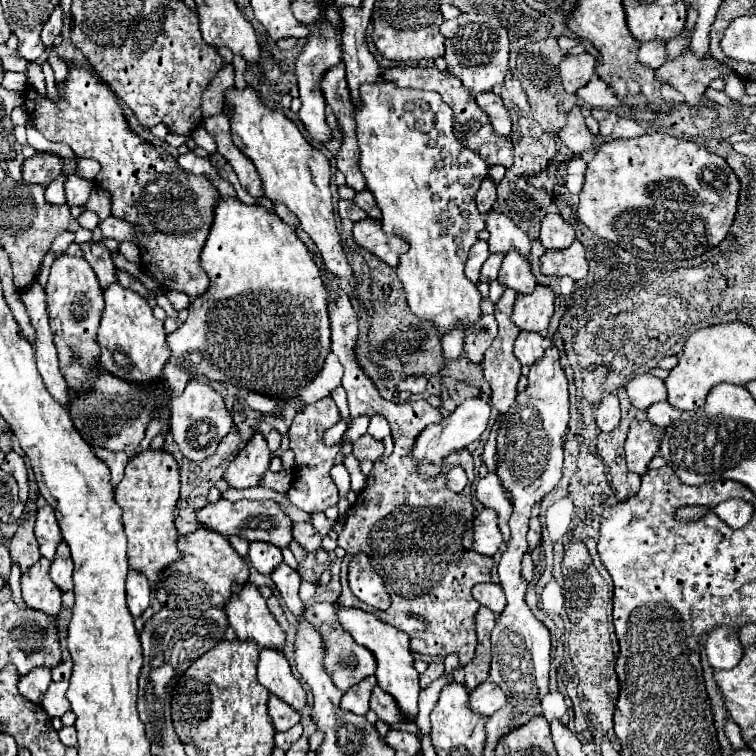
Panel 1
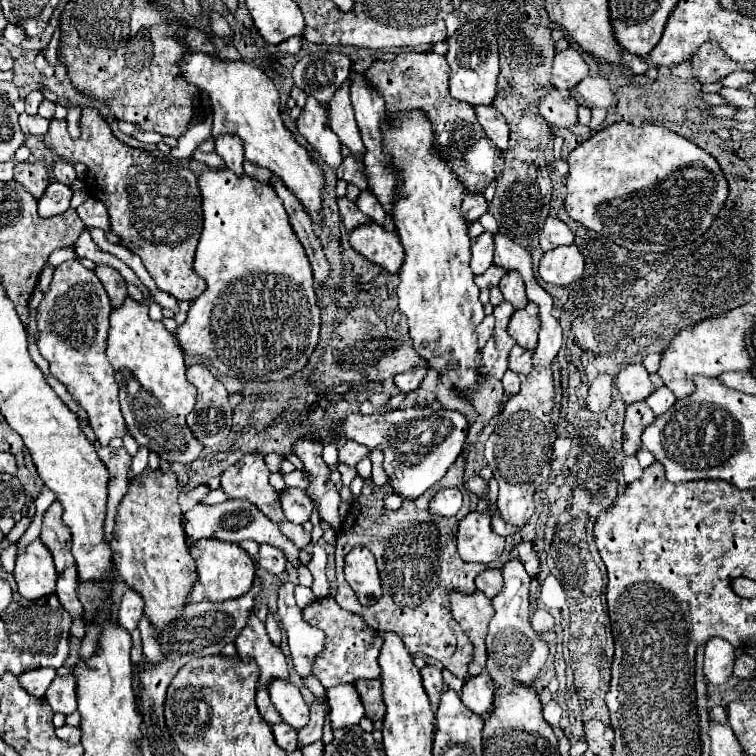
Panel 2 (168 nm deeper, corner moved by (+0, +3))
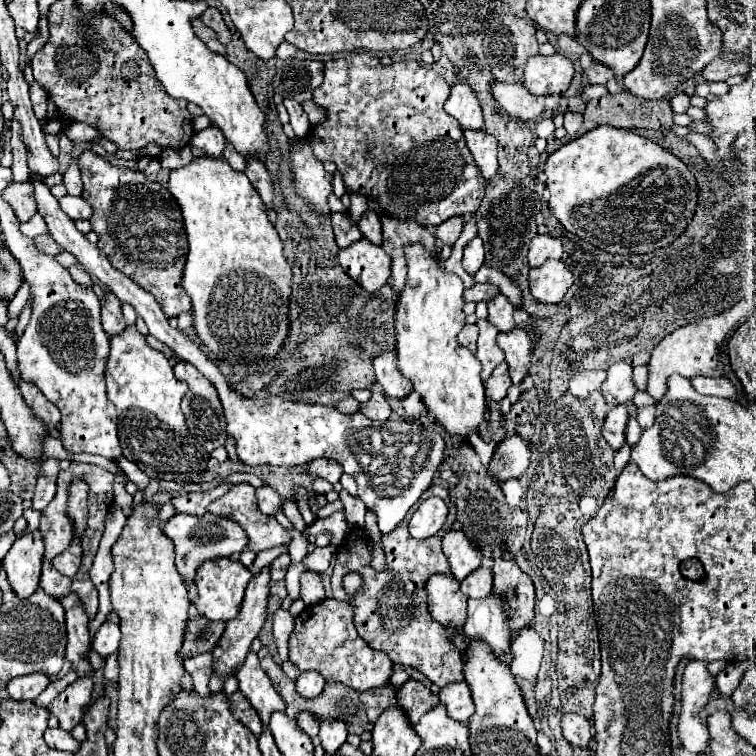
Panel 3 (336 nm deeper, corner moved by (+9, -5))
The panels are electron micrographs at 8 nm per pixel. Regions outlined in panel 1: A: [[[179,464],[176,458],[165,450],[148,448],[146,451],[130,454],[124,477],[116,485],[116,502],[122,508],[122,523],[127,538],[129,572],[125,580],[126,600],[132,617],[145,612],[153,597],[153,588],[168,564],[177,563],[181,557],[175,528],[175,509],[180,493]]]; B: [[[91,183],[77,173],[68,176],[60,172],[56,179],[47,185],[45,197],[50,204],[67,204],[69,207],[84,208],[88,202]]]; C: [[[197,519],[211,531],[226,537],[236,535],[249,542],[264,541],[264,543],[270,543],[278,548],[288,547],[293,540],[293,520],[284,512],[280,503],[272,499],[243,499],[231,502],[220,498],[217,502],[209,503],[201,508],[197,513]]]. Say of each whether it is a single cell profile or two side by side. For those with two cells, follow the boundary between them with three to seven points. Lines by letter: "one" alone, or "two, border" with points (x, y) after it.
A: two, border (129, 569), (133, 568), (141, 571), (152, 588)
B: two, border (67, 175), (64, 181), (64, 198), (67, 202)
C: one

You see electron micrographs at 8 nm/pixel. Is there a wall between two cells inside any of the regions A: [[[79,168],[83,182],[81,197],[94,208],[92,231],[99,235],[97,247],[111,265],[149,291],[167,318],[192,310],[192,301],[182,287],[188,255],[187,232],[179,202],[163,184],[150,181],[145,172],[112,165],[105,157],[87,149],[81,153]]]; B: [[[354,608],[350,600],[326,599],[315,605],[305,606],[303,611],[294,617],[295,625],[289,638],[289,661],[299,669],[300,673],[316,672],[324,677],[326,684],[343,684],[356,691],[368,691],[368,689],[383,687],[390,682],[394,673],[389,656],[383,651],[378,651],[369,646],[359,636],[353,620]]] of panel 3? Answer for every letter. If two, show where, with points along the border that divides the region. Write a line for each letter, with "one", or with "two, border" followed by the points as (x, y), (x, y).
A: one
B: one

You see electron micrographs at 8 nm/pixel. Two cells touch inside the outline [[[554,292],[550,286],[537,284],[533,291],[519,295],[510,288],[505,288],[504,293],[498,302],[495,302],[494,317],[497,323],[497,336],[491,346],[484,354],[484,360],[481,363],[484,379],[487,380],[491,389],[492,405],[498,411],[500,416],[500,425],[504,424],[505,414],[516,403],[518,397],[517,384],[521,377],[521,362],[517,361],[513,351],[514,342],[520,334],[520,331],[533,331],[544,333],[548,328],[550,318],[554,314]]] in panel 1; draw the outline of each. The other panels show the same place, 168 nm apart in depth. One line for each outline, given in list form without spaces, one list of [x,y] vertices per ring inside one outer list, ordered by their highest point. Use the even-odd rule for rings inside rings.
[[[537,284],[533,291],[516,295],[511,314],[513,324],[521,331],[544,333],[554,314],[554,292],[550,286]]]
[[[505,288],[500,300],[495,302],[493,315],[497,323],[497,336],[494,337],[491,346],[486,350],[484,360],[481,363],[484,379],[490,385],[492,405],[498,411],[497,416],[500,416],[500,425],[504,424],[505,414],[516,403],[516,397],[518,397],[516,388],[521,377],[520,369],[523,366],[521,362],[517,361],[513,351],[514,342],[521,331],[511,320],[516,295],[518,295],[517,292]]]

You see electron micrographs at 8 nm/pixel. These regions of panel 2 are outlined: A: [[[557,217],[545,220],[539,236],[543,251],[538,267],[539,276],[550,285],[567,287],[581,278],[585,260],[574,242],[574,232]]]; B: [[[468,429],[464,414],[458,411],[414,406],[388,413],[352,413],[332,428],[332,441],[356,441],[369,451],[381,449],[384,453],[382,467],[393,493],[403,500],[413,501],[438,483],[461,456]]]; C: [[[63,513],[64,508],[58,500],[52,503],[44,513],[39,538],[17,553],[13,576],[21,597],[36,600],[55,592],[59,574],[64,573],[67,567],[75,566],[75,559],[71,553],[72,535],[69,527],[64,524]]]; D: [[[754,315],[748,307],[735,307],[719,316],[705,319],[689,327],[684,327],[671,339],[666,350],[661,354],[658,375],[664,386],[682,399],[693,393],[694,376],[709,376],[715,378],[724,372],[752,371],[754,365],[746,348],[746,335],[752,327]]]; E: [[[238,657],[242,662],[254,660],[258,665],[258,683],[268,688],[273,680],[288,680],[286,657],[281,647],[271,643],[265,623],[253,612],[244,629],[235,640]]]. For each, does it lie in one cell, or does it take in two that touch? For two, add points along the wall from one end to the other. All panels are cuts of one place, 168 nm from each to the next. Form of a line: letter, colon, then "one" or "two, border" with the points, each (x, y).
A: two, border (572, 244), (556, 246), (543, 253)
B: one
C: two, border (39, 538), (49, 550), (55, 571), (58, 574)
D: one
E: one

